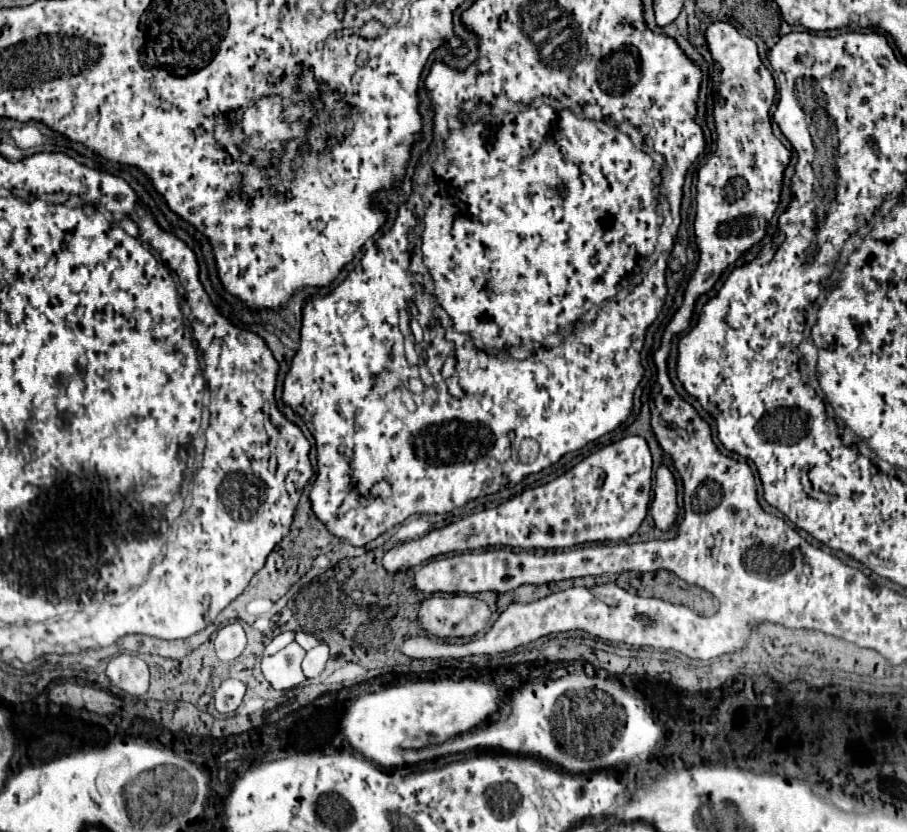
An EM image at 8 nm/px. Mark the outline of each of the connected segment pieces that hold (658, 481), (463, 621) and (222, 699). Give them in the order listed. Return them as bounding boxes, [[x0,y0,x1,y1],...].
[[651,466,677,530],[421,594,491,638],[215,678,245,714]]

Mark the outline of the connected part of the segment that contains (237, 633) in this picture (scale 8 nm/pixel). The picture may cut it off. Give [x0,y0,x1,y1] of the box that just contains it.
[215,622,245,662]

